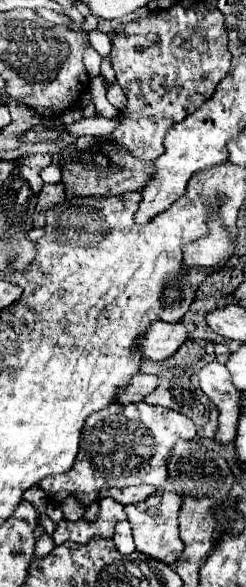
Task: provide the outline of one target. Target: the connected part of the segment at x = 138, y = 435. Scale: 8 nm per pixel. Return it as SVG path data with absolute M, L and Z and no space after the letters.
M130 403L110 405L98 413L92 413L80 435L80 451L70 471L42 479L38 485L48 493L52 501L62 501L68 495L78 497L84 505L98 499L100 489L128 487L128 485L154 485L162 489L168 477L168 459L178 441L192 441L196 437L196 425L190 417L160 405Z

